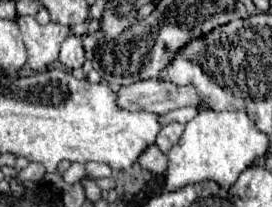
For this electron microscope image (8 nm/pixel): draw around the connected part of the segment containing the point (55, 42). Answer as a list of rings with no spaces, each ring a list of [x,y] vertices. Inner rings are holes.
[[[22,16],[16,22],[28,48],[28,66],[34,72],[42,72],[54,64],[58,60],[62,40],[70,36],[70,28],[54,22],[42,26],[34,16]]]

